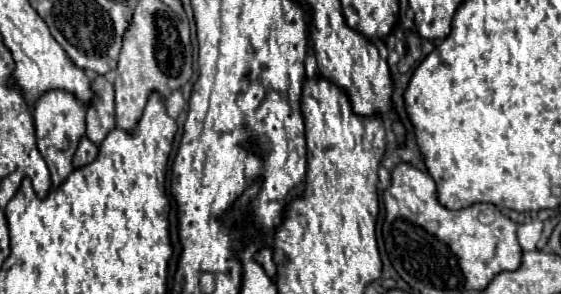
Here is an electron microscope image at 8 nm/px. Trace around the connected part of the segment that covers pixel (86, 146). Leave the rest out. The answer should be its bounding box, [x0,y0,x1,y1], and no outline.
[73,137,97,165]

